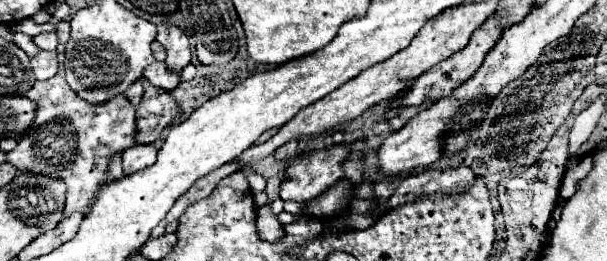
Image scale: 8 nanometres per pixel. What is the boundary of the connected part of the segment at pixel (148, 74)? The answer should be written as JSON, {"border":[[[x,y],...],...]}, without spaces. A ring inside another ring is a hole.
{"border":[[[154,61],[154,63],[150,63],[150,65],[144,69],[144,77],[146,77],[154,87],[160,87],[160,89],[166,89],[166,91],[172,91],[172,89],[180,83],[178,73],[176,73],[176,71],[170,71],[164,61]]]}

